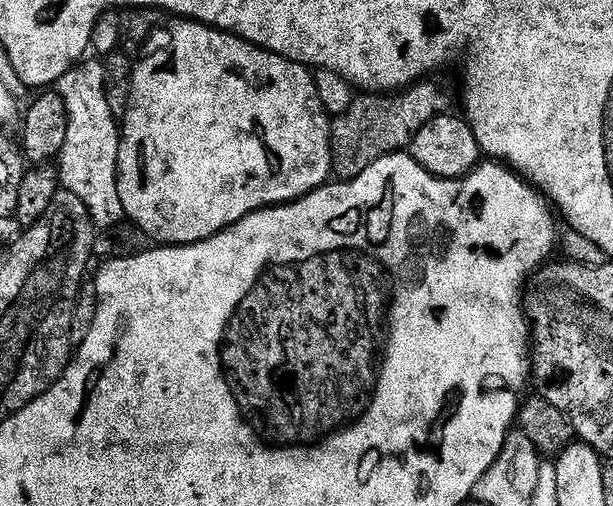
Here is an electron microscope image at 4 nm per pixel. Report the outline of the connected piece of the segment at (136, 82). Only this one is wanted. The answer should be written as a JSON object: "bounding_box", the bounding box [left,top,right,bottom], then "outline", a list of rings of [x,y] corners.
{"bounding_box":[120,28,332,247],"outline":[[[186,28],[171,35],[170,50],[159,65],[142,59],[133,66],[130,104],[120,121],[120,203],[126,217],[162,247],[206,241],[249,213],[307,197],[332,177],[332,121],[316,95],[314,73],[213,28]]]}

